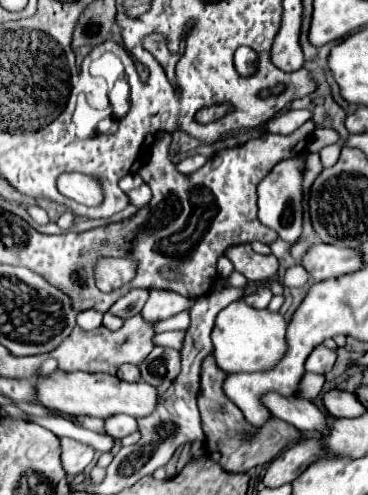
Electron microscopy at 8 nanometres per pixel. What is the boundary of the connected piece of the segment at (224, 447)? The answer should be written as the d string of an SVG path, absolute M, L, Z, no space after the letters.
M209 353L203 359L201 391L199 391L199 397L197 397L197 405L199 405L199 411L201 411L201 423L203 423L203 431L205 431L205 451L207 451L207 457L211 457L215 463L219 463L223 469L227 469L227 473L247 473L249 469L253 469L257 465L269 463L281 451L291 447L299 439L299 431L293 425L289 425L289 423L285 423L281 419L273 419L271 417L259 429L259 437L255 437L249 443L243 443L241 437L251 427L243 419L241 411L223 393L225 377L227 377L227 373L223 373L223 369L219 369L215 365L213 353Z

